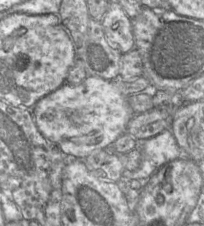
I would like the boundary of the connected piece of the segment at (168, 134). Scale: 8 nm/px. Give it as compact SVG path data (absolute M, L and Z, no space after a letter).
M170 129L150 139L139 141L138 148L141 153L139 167L134 171L125 170L120 182L149 179L163 165L183 156Z

